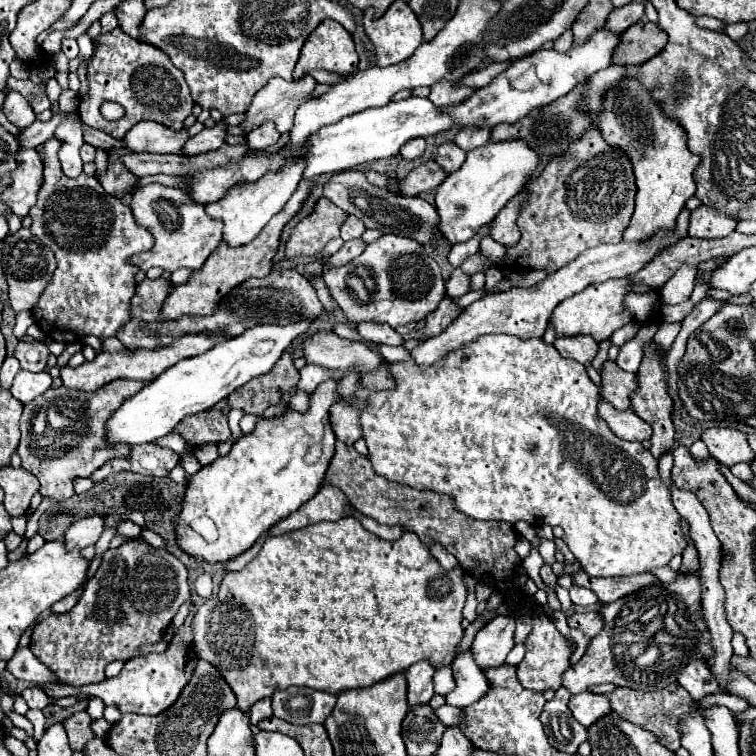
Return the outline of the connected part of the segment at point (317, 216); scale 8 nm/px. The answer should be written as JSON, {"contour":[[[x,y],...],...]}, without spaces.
{"contour":[[[321,197],[315,203],[311,215],[299,221],[293,233],[287,239],[285,255],[315,255],[319,253],[327,241],[339,237],[339,227],[345,221],[345,213],[333,205],[327,197]]]}

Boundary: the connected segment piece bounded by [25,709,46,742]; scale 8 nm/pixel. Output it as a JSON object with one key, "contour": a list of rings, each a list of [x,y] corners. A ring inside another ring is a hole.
{"contour":[[[29,709],[25,716],[32,723],[34,729],[33,739],[38,742],[45,732],[46,718],[42,710],[39,709]]]}

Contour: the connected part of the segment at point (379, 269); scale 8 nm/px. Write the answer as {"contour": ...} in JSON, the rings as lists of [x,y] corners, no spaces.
{"contour":[[[383,235],[347,265],[325,271],[323,279],[351,325],[377,321],[399,327],[411,321],[423,321],[445,297],[445,283],[439,265],[415,239],[399,235]]]}

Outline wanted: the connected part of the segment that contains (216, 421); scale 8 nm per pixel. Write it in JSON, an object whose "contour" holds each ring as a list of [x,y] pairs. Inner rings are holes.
{"contour":[[[207,409],[205,413],[183,417],[179,425],[175,425],[175,431],[191,445],[201,447],[209,443],[223,443],[231,437],[227,415],[217,409]]]}

